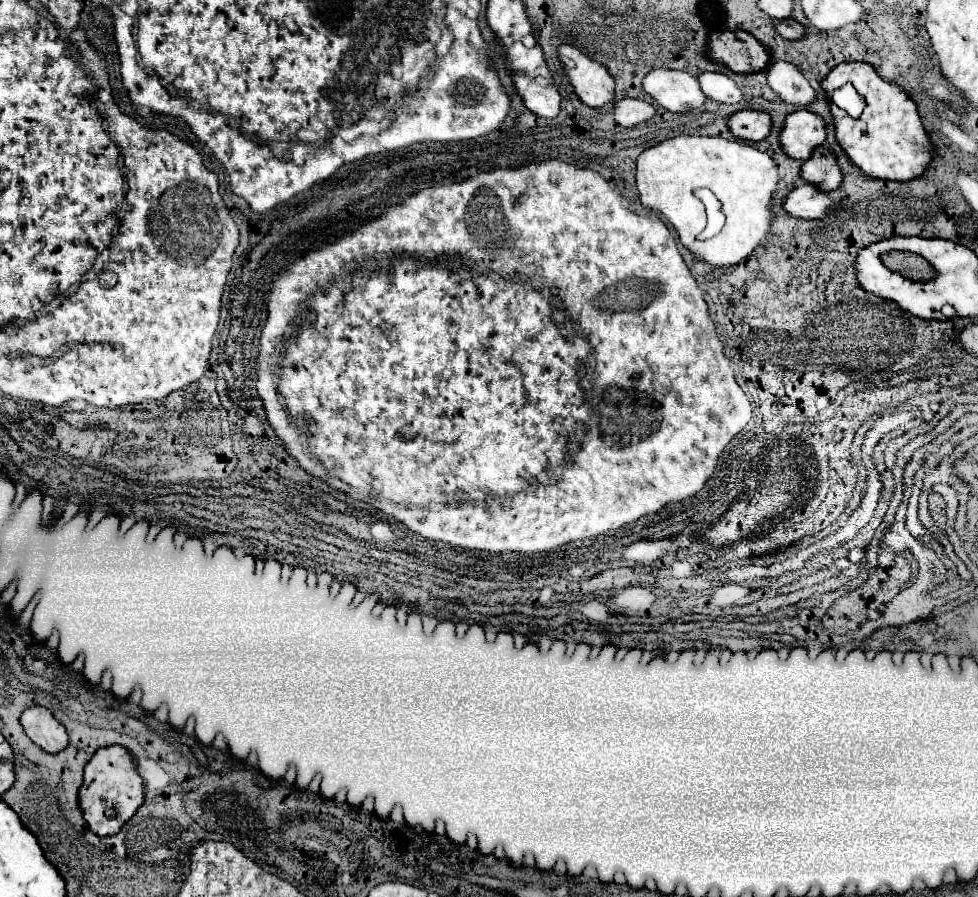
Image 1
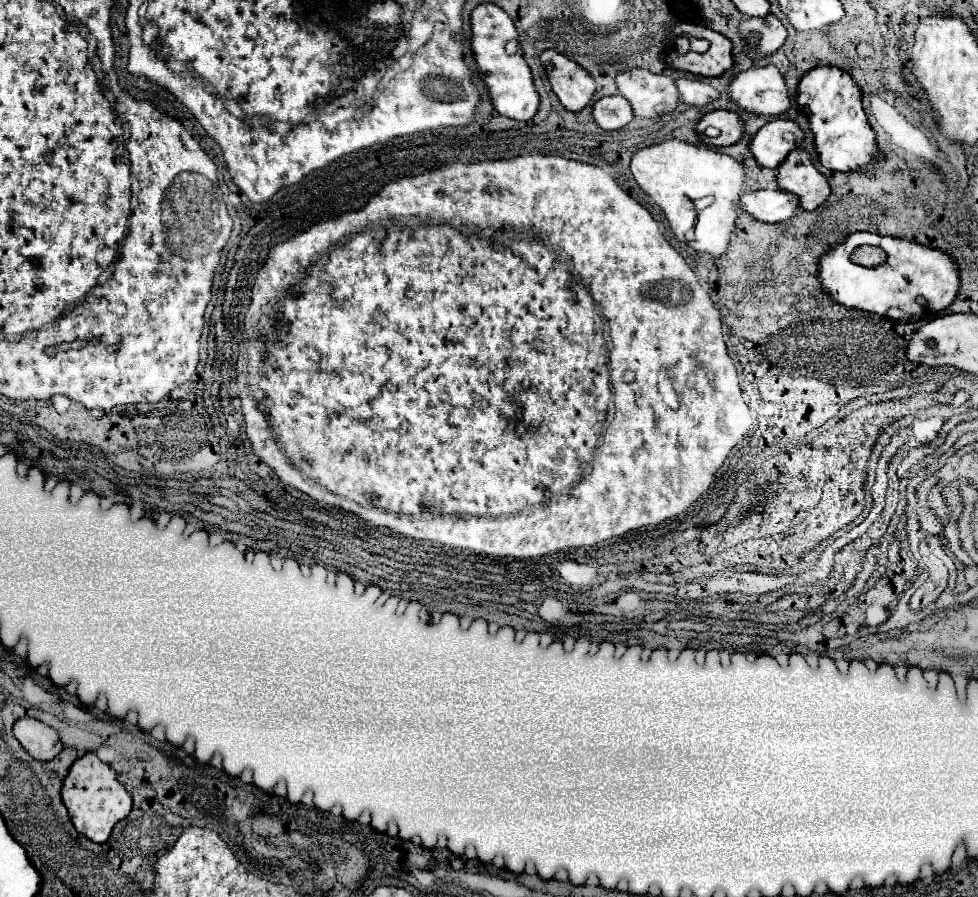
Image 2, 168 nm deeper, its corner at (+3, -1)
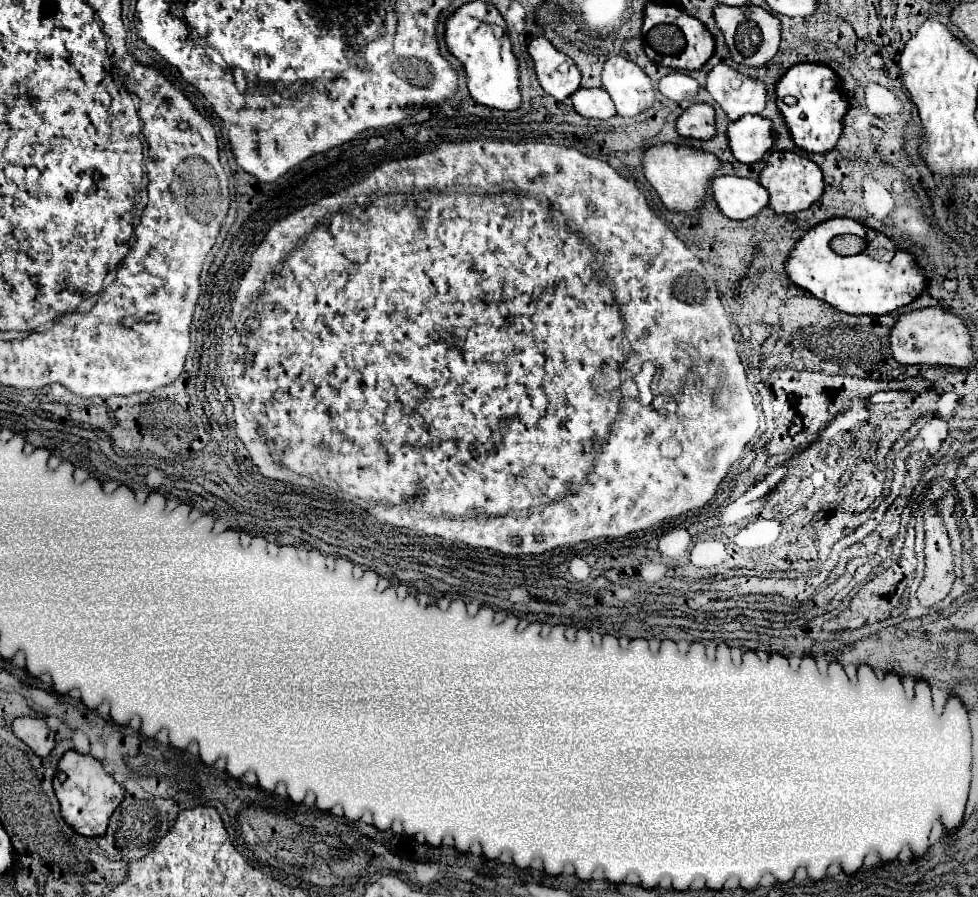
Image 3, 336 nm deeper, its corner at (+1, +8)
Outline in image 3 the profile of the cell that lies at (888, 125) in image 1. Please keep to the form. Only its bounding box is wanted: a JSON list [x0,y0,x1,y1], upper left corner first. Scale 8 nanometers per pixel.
[776,64,852,154]

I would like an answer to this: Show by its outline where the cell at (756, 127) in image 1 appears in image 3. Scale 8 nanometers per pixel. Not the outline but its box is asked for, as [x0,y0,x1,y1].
[676,104,716,140]

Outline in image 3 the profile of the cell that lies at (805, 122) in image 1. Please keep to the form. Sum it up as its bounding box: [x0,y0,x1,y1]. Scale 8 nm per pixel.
[728,116,774,164]

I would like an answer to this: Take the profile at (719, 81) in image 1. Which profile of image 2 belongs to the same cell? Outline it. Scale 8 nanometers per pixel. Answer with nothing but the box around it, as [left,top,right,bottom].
[676,77,718,107]

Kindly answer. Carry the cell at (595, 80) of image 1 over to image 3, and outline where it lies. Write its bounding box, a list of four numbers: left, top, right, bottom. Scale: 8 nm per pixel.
[528,36,580,102]

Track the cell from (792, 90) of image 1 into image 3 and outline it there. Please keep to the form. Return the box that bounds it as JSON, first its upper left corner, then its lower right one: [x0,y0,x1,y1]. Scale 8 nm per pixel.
[706,64,770,120]

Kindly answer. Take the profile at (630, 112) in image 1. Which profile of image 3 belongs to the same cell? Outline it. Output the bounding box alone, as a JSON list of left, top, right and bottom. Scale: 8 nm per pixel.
[570,88,616,120]

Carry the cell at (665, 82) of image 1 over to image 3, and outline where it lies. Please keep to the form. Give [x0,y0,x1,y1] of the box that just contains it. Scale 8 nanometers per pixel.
[602,56,654,118]

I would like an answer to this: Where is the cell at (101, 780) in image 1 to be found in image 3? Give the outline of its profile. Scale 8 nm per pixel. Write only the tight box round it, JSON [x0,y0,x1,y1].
[54,750,126,836]

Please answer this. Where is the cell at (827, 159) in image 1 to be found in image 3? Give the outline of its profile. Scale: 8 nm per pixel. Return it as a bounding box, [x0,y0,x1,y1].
[760,152,824,214]

